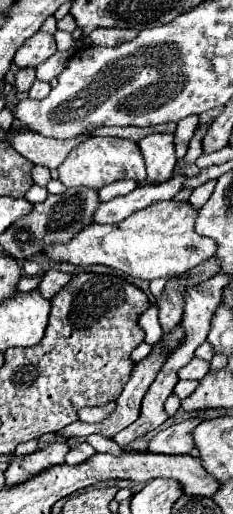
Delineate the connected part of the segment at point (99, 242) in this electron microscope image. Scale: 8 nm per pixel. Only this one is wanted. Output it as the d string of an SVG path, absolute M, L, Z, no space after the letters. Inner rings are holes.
M162 201L152 207L146 207L122 223L116 225L100 225L92 223L84 231L80 231L66 245L50 245L44 253L56 261L68 261L74 265L108 265L112 269L124 271L138 279L170 279L174 275L182 275L196 267L198 263L210 259L217 250L217 243L208 237L198 235L194 230L198 209L190 207L188 201Z

